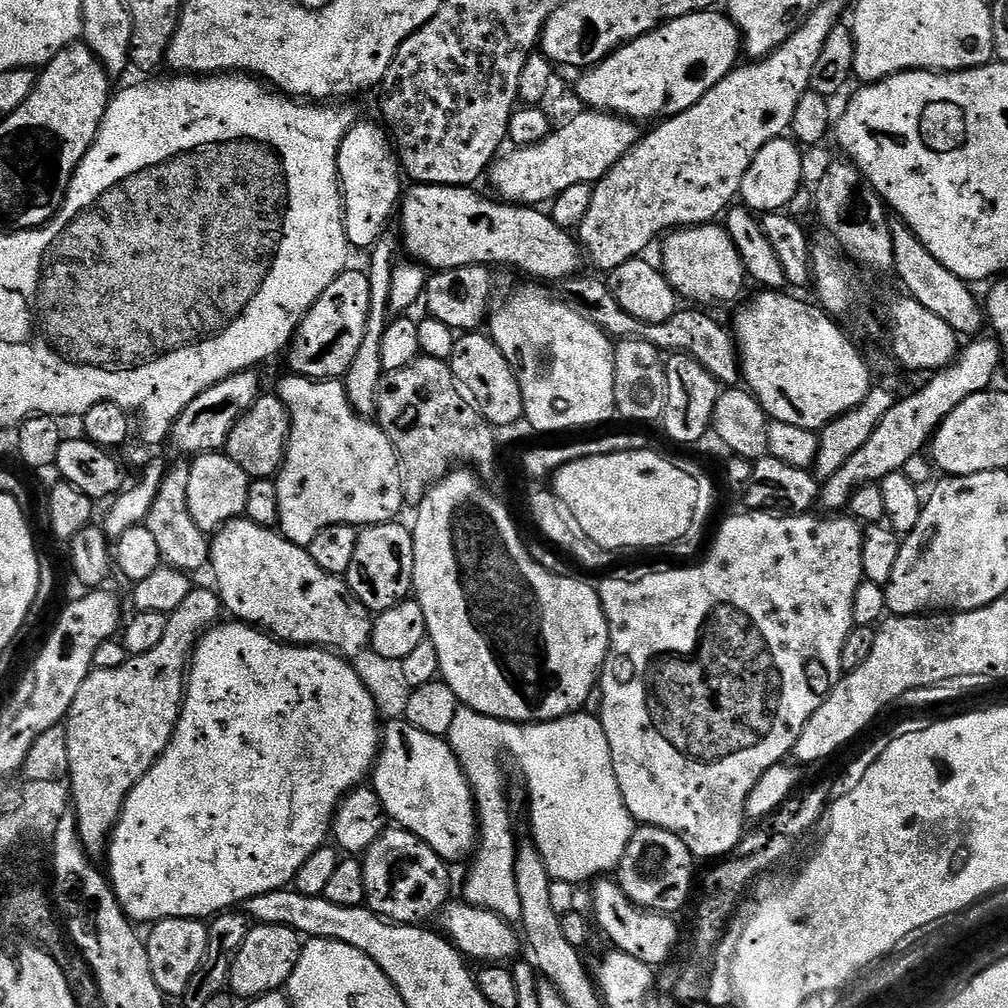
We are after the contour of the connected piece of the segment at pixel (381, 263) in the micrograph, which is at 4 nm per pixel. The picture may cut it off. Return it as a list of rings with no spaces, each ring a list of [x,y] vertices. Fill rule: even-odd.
[[[383,235],[370,249],[372,257],[368,260],[366,275],[370,282],[370,310],[366,318],[366,334],[362,334],[362,346],[358,346],[358,354],[354,354],[354,362],[350,362],[348,372],[342,377],[342,383],[350,406],[359,416],[365,418],[375,417],[376,403],[378,402],[378,382],[384,377],[385,370],[382,366],[382,334],[390,323],[390,282],[394,278],[394,270],[397,261],[392,260],[396,248],[398,252],[398,240],[395,235]]]

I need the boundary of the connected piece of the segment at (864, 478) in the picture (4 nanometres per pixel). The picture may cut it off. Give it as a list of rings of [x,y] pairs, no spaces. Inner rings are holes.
[[[995,338],[989,340],[973,339],[963,345],[962,351],[947,368],[940,369],[931,377],[932,380],[925,388],[917,390],[913,396],[897,399],[896,404],[886,413],[885,417],[878,422],[866,446],[838,470],[829,480],[823,481],[820,490],[819,507],[824,510],[847,509],[850,498],[856,489],[864,484],[875,484],[886,474],[894,474],[907,469],[908,463],[919,454],[920,451],[929,447],[930,441],[940,427],[940,421],[946,419],[956,407],[966,398],[970,398],[979,392],[987,392],[993,387],[992,379],[1000,368],[1000,342]]]

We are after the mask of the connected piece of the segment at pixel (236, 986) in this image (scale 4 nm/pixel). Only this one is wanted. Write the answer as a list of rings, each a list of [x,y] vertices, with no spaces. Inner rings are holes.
[[[256,924],[249,927],[238,954],[232,959],[232,969],[228,975],[231,991],[248,1002],[268,992],[281,991],[287,985],[290,974],[294,974],[294,966],[298,966],[304,946],[305,941],[300,933],[290,926]]]

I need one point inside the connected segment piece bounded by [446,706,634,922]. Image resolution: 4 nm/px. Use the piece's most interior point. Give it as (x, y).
(580, 823)

